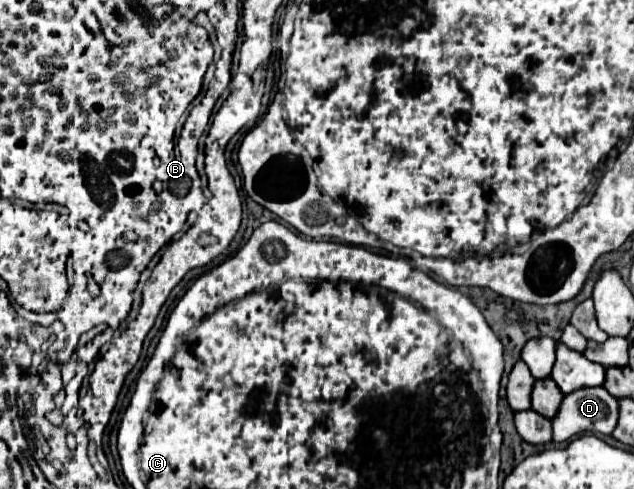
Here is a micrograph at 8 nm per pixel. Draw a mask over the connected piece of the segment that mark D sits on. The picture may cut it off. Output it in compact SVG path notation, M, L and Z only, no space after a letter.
M602 386L578 388L570 394L564 394L556 416L550 420L552 422L552 440L554 442L564 442L564 440L572 438L574 434L582 434L582 432L610 434L612 428L616 426L616 416L618 416L616 398L606 388L602 388Z

